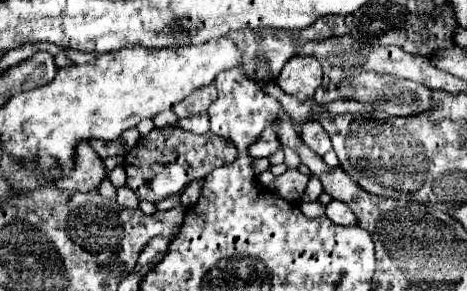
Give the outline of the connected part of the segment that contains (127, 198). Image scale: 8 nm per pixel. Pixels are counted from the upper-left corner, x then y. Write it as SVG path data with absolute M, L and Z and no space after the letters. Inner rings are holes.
M122 186L122 188L118 188L116 190L116 202L120 204L120 206L124 206L124 208L138 208L138 196L130 190L130 188L126 188L126 186Z

